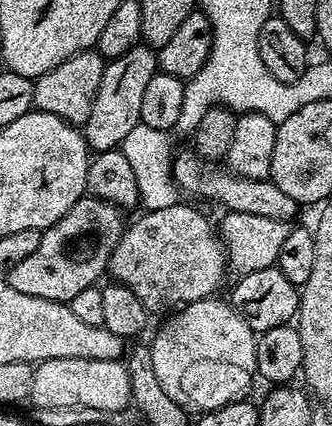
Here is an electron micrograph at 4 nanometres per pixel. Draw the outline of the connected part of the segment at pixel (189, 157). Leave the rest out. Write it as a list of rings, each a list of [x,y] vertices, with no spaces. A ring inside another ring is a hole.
[[[195,151],[188,153],[177,152],[172,159],[172,177],[176,186],[185,194],[192,197],[205,197],[208,201],[217,201],[225,205],[225,210],[233,213],[245,213],[246,215],[262,215],[266,219],[278,219],[279,221],[291,222],[292,216],[298,212],[298,206],[290,195],[275,185],[270,179],[266,181],[255,181],[245,177],[237,177],[235,173],[227,168],[221,169],[215,164],[209,163],[205,158],[199,157]]]

